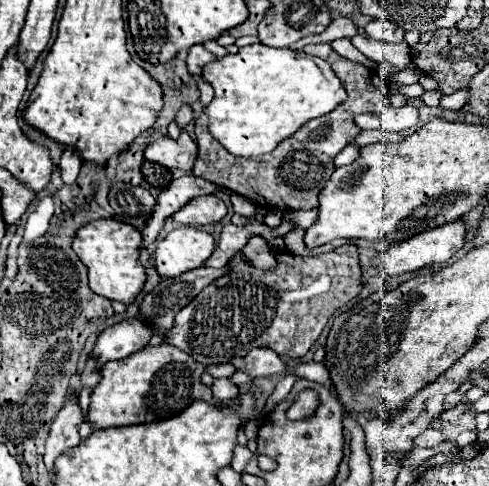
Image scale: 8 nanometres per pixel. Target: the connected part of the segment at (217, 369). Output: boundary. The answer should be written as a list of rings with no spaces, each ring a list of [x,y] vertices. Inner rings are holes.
[[[220,363],[220,365],[208,365],[206,371],[208,371],[212,377],[230,377],[236,369],[234,369],[230,363]]]

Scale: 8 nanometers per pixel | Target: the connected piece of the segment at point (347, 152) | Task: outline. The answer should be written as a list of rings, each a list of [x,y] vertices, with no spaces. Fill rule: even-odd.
[[[346,145],[338,155],[336,155],[336,159],[334,159],[334,165],[336,167],[342,167],[342,165],[350,165],[354,159],[358,157],[358,147],[354,147],[354,145]]]

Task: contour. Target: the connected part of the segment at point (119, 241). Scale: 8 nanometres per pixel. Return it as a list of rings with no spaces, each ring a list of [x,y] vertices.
[[[96,219],[80,227],[80,231],[74,235],[72,249],[88,267],[90,289],[98,295],[104,295],[106,299],[122,301],[124,305],[128,305],[134,301],[146,281],[144,267],[138,261],[140,243],[142,235],[136,227],[128,223],[118,223],[116,219]]]

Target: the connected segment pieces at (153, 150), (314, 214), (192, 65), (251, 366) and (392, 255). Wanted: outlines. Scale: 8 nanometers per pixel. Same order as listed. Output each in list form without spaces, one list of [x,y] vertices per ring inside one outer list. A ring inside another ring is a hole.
[[[182,131],[178,139],[172,139],[172,137],[154,139],[144,149],[144,157],[148,161],[160,163],[164,167],[178,167],[184,171],[194,167],[196,153],[198,153],[198,147],[186,131]]]
[[[308,209],[308,211],[292,211],[290,215],[296,221],[296,227],[310,227],[318,219],[318,209]]]
[[[196,45],[196,47],[190,47],[188,51],[188,71],[194,75],[194,77],[202,77],[202,69],[206,63],[212,63],[216,57],[204,49],[204,45]]]
[[[254,347],[248,355],[232,359],[230,361],[238,371],[244,371],[246,375],[258,377],[258,375],[278,375],[286,367],[280,361],[280,357],[268,349],[268,347]]]
[[[452,221],[446,223],[444,227],[436,227],[432,231],[422,231],[420,235],[414,235],[412,239],[404,239],[398,245],[394,245],[392,249],[388,249],[386,253],[380,253],[372,259],[372,263],[384,271],[384,275],[394,277],[394,275],[402,275],[402,273],[410,273],[416,269],[422,269],[424,265],[432,265],[432,263],[444,263],[448,261],[458,249],[464,247],[464,233],[466,227],[460,221]]]

